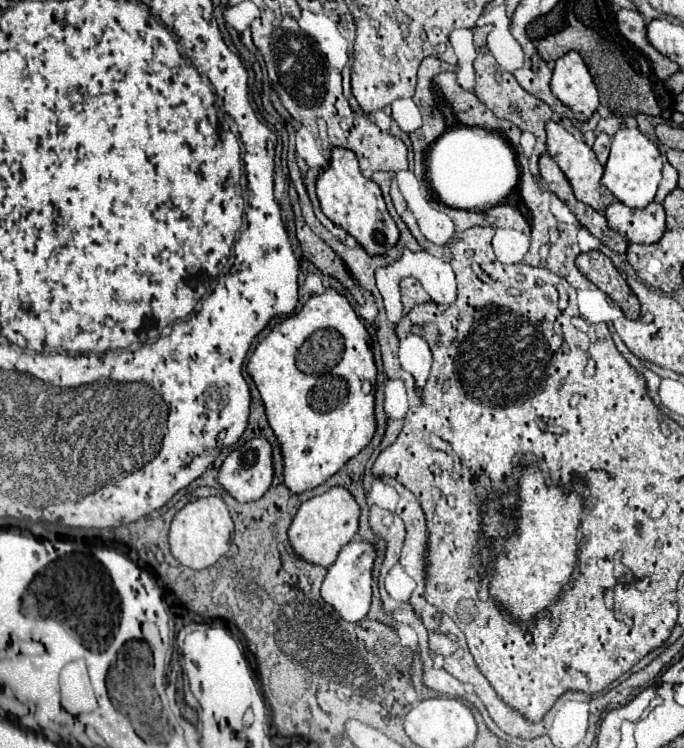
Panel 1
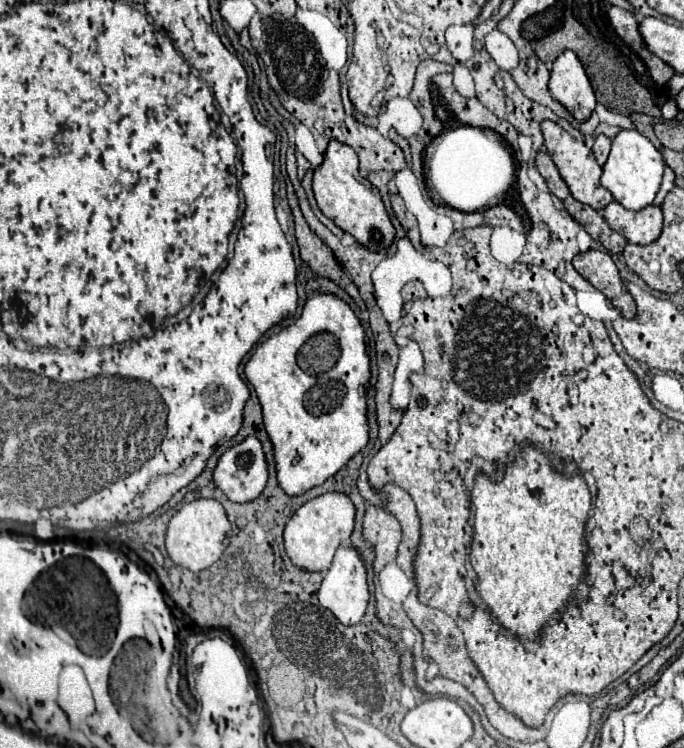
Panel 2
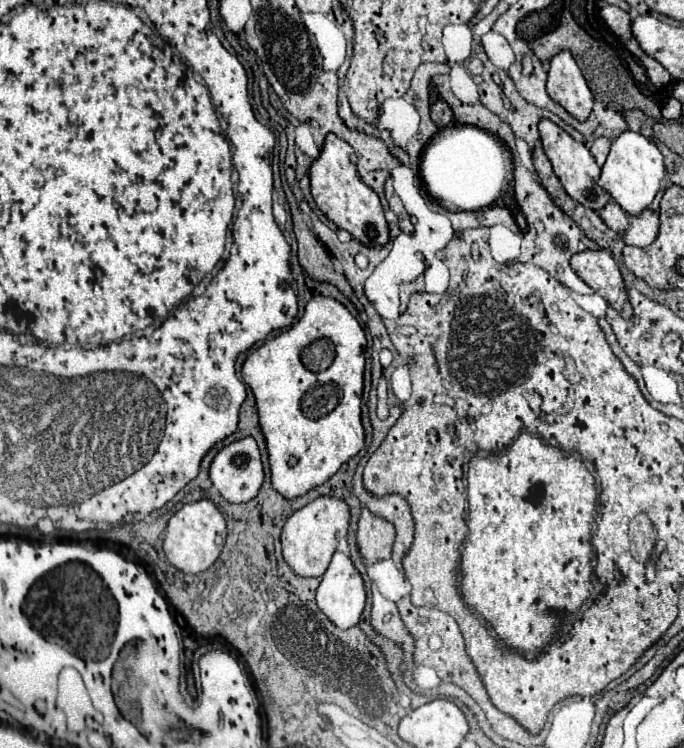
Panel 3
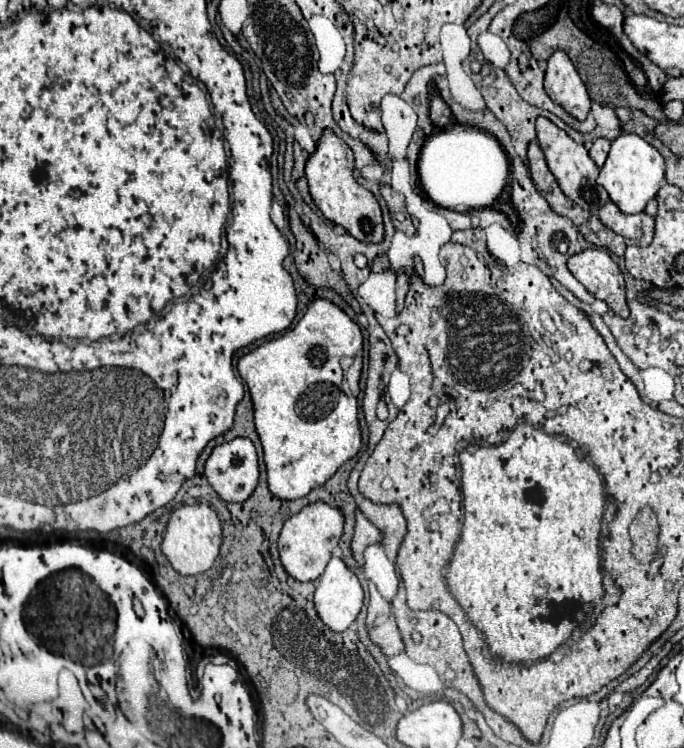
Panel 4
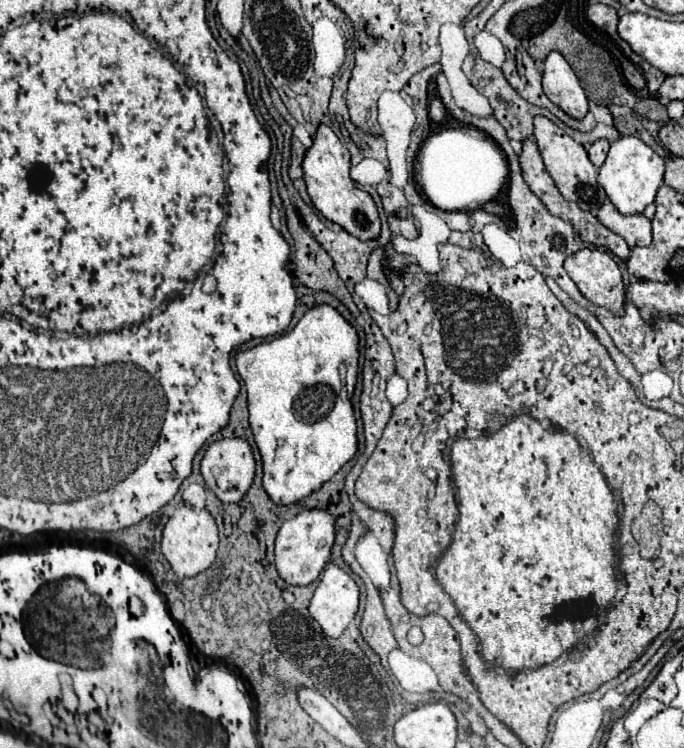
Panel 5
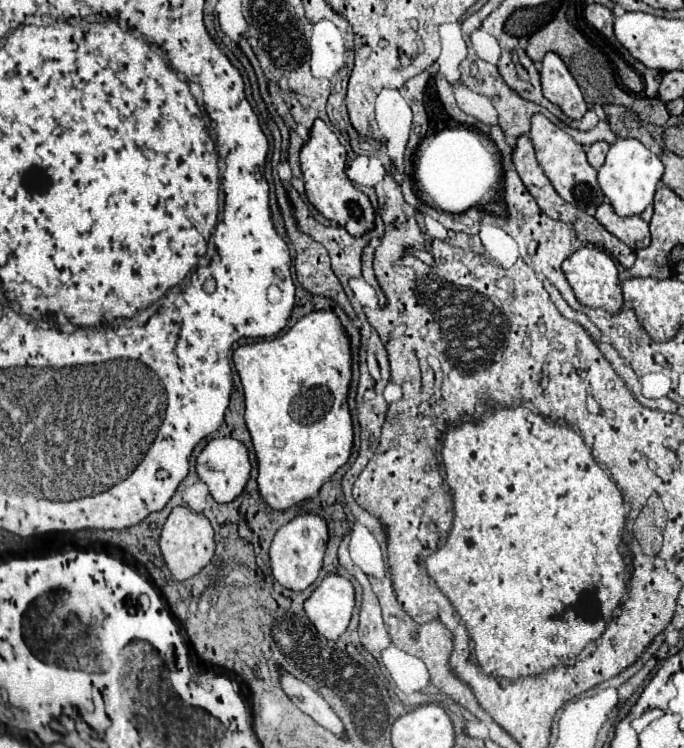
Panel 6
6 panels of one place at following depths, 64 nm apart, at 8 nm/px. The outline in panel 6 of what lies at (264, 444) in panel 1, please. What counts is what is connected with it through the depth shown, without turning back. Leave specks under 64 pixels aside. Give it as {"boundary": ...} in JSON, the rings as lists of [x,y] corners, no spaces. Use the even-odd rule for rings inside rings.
{"boundary":[[[214,438],[214,440],[210,440],[206,444],[206,448],[196,458],[196,472],[198,472],[200,480],[208,486],[208,490],[210,490],[210,494],[216,502],[236,500],[250,480],[250,470],[252,470],[252,464],[250,464],[248,448],[234,438]]]}

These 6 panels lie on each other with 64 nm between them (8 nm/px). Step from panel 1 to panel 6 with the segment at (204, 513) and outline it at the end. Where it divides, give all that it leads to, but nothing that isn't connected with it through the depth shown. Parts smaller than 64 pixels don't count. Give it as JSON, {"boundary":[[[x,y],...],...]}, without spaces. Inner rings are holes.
{"boundary":[[[182,506],[172,510],[172,514],[168,516],[164,530],[162,530],[160,550],[162,550],[166,566],[170,568],[172,576],[176,580],[188,580],[188,578],[196,576],[212,560],[214,548],[216,548],[214,528],[204,514],[194,512],[190,508],[182,508]]]}

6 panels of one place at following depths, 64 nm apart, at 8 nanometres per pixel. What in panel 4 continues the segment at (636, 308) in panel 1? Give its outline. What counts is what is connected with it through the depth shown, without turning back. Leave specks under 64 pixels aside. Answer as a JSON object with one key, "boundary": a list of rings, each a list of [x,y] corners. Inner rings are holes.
{"boundary":[[[588,248],[568,260],[568,270],[598,298],[604,300],[618,316],[628,318],[630,310],[624,294],[624,278],[618,264],[606,250]]]}

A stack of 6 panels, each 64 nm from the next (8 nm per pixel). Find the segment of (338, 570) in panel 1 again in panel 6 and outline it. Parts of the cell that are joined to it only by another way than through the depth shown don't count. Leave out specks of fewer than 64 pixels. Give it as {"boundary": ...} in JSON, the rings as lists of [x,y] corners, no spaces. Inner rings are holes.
{"boundary":[[[328,574],[304,602],[304,610],[322,636],[336,640],[348,628],[354,604],[356,592],[352,582],[340,574]]]}

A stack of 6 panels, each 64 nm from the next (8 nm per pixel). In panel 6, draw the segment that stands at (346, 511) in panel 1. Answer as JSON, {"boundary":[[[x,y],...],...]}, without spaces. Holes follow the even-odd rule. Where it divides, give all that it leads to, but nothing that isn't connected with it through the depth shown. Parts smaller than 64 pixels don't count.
{"boundary":[[[302,514],[284,524],[270,548],[270,564],[272,564],[272,574],[274,578],[288,590],[304,590],[308,588],[320,574],[324,552],[328,546],[328,524],[324,518],[318,514]]]}

